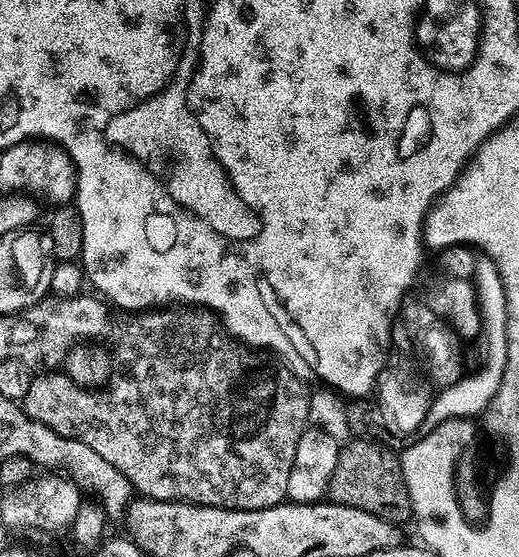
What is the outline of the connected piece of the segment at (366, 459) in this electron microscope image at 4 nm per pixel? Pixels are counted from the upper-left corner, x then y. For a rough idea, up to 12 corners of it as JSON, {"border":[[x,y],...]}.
{"border":[[343,447],[331,501],[388,522],[412,518],[397,451]]}

